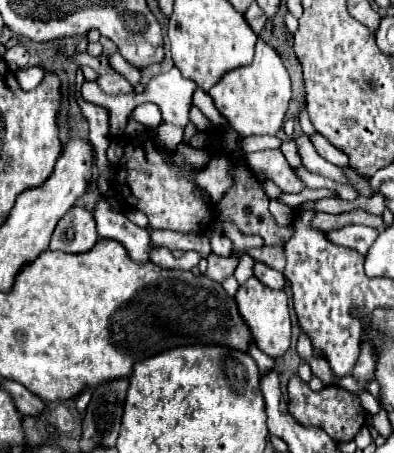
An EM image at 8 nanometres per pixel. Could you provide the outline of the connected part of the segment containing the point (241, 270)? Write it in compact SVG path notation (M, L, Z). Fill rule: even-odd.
M248 254L240 256L240 264L238 264L236 272L234 272L234 278L238 280L238 284L244 284L252 276L252 264L254 264L252 256L248 256Z

